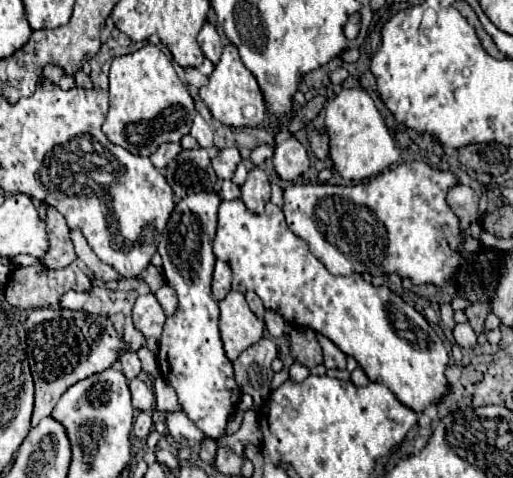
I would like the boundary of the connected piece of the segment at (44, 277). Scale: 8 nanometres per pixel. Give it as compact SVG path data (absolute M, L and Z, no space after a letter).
M70 263L68 267L62 269L54 269L54 271L44 271L40 265L30 265L30 267L20 267L12 273L4 297L6 301L16 307L16 309L36 309L36 307L56 307L60 297L74 289L74 291L88 291L92 287L90 277L76 265Z

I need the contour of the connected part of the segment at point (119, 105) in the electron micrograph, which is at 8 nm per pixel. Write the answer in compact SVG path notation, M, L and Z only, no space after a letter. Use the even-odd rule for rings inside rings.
M148 43L134 53L116 57L110 65L108 79L110 111L102 129L114 145L148 157L160 143L178 143L190 131L196 115L194 101L160 47Z

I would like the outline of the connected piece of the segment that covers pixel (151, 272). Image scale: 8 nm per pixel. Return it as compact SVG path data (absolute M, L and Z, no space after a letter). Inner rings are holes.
M150 263L150 265L146 267L146 271L144 271L144 281L150 285L152 293L156 293L156 289L158 289L158 287L164 283L160 269L156 269L152 263Z

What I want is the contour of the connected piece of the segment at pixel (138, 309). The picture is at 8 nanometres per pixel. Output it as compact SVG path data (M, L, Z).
M152 293L140 295L136 299L134 309L132 309L132 323L144 335L146 347L152 353L158 353L158 343L164 329L164 321L166 321L166 315Z

